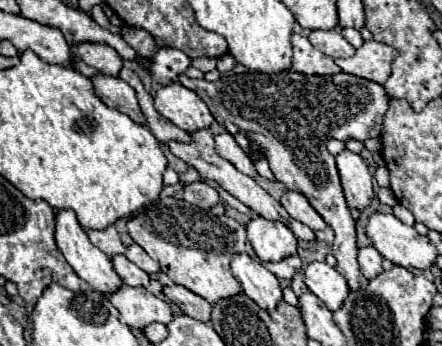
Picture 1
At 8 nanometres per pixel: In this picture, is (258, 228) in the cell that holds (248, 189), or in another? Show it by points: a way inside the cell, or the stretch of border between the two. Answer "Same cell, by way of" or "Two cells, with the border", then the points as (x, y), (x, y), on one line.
Two cells, with the border (256, 214), (272, 221), (284, 223), (299, 240)

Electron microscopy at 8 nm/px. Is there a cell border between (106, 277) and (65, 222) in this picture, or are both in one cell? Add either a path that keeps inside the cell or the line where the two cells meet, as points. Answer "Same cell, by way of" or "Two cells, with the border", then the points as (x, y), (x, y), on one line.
Same cell, by way of (103, 278), (73, 227)

